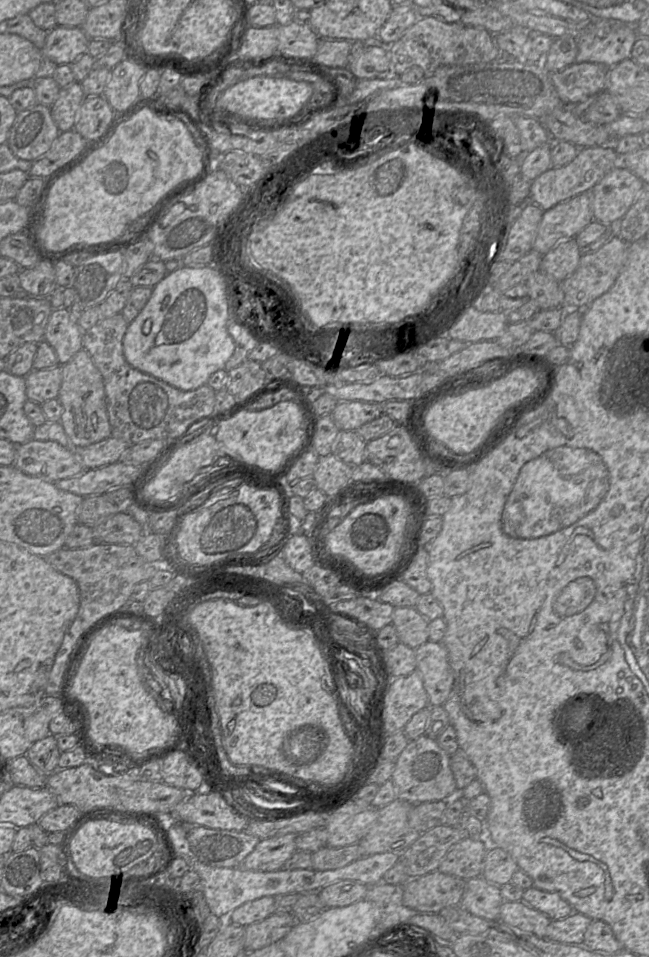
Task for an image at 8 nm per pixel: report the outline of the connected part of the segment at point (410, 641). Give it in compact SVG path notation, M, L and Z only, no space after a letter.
M394 607L391 624L397 632L399 642L412 649L429 641L428 623L415 607Z

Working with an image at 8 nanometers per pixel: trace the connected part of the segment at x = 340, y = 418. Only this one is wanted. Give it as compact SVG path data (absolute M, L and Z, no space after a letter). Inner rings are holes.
M338 401L332 418L339 430L355 431L382 415L382 403L365 401Z

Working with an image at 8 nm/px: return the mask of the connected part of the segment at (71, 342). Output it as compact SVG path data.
M66 308L53 309L45 330L45 341L54 349L58 365L64 365L83 348L83 332Z

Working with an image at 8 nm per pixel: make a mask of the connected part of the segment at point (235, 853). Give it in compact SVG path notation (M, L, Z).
M187 826L187 840L197 859L211 867L239 867L260 839L245 831Z

